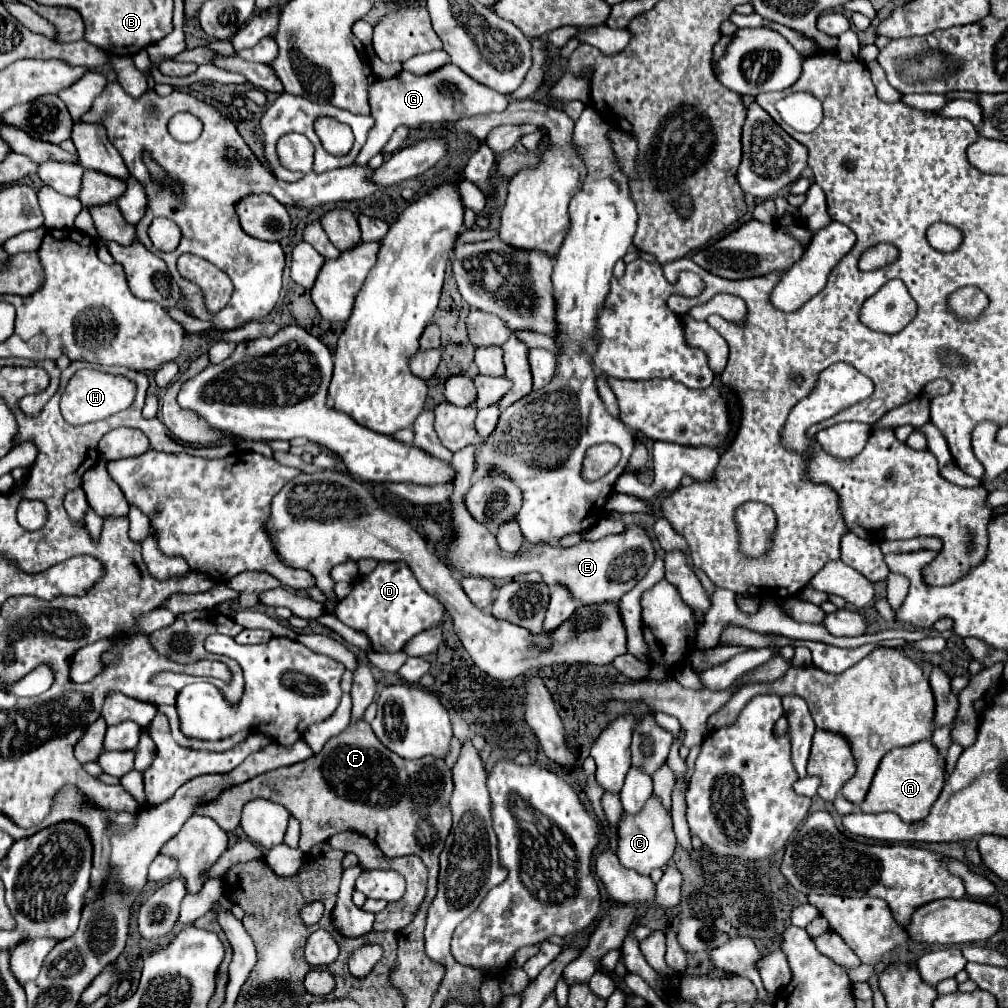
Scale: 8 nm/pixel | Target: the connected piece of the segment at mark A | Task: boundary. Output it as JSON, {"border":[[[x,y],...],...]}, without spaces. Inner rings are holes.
{"border":[[[930,740],[916,742],[906,748],[894,748],[882,758],[866,800],[860,804],[862,812],[894,812],[904,822],[918,822],[928,816],[932,804],[944,786],[944,758]]]}

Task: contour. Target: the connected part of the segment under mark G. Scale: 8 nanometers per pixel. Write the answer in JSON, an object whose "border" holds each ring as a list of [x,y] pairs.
{"border":[[[446,64],[444,68],[426,76],[400,72],[390,80],[376,80],[370,86],[370,108],[372,108],[374,128],[370,130],[368,140],[356,158],[356,164],[360,166],[368,166],[368,160],[382,152],[392,132],[400,126],[418,128],[422,124],[448,124],[448,122],[454,122],[454,116],[478,116],[478,114],[504,112],[508,108],[508,100],[506,96],[492,92],[484,84],[478,84],[454,64]]]}

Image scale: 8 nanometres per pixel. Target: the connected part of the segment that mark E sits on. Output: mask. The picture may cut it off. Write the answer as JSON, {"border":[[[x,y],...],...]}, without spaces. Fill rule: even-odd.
{"border":[[[470,444],[470,448],[458,450],[452,458],[452,466],[456,468],[454,492],[450,496],[450,528],[454,532],[454,540],[446,548],[446,558],[450,560],[454,570],[466,576],[482,576],[490,580],[512,580],[518,574],[528,574],[536,570],[542,576],[542,582],[546,582],[548,586],[562,584],[580,604],[618,602],[646,576],[650,564],[654,562],[654,548],[646,532],[638,526],[628,526],[622,534],[606,536],[598,542],[580,542],[572,548],[536,544],[522,554],[502,552],[496,544],[496,536],[468,514],[462,500],[470,488],[474,474],[474,450],[476,448]]]}

